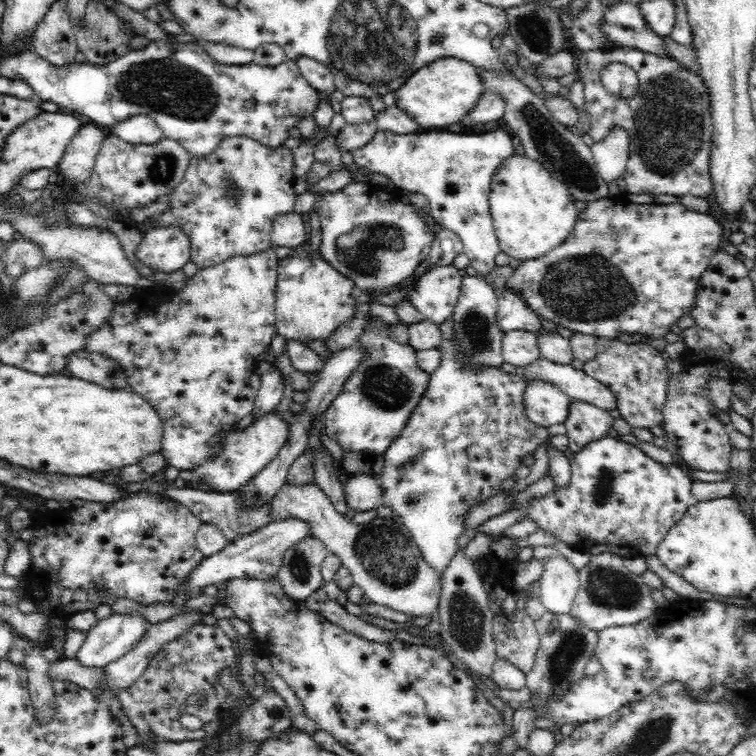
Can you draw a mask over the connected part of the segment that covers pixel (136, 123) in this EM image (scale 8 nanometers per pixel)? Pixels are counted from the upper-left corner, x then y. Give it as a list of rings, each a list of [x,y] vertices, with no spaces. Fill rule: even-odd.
[[[136,115],[117,122],[108,131],[133,145],[152,145],[165,138],[158,123],[146,115]]]

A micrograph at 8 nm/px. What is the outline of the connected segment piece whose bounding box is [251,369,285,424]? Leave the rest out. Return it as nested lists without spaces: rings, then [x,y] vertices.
[[[275,369],[261,376],[260,388],[255,390],[251,424],[262,420],[262,416],[266,416],[278,406],[280,399],[284,396],[282,391],[285,386],[280,378],[281,374]]]

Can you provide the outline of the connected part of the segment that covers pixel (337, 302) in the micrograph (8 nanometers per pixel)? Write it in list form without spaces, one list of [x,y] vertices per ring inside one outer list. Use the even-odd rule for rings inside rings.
[[[310,242],[298,244],[286,258],[280,258],[277,262],[277,333],[286,339],[298,339],[304,344],[313,338],[323,341],[338,324],[354,316],[357,304],[356,297],[352,295],[354,287],[354,283],[328,263],[319,250],[311,250]]]

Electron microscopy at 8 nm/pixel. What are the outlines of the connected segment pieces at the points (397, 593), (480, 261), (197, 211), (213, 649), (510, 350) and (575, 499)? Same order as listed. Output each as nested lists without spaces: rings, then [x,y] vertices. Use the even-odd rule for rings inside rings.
[[[285,484],[278,494],[274,496],[269,506],[268,522],[280,522],[280,520],[288,520],[295,518],[307,522],[309,532],[318,540],[322,541],[325,549],[330,554],[336,554],[348,574],[352,577],[352,582],[363,592],[364,601],[380,604],[399,612],[420,618],[420,616],[436,616],[439,614],[439,602],[441,596],[441,576],[438,571],[430,567],[424,559],[424,555],[420,552],[418,545],[414,542],[414,537],[410,529],[402,522],[402,520],[394,521],[391,518],[373,518],[368,524],[355,525],[352,524],[348,517],[339,513],[330,502],[330,499],[315,485],[308,486],[287,486]]]
[[[502,128],[470,134],[424,130],[399,135],[377,130],[368,144],[352,154],[360,169],[390,179],[394,192],[406,190],[426,196],[436,227],[458,236],[469,265],[477,276],[484,277],[496,268],[494,260],[501,252],[490,217],[490,178],[502,160],[514,153],[512,136],[511,132]]]
[[[238,136],[226,138],[218,148],[204,158],[191,158],[186,177],[181,186],[168,196],[171,207],[160,214],[157,226],[178,226],[186,232],[191,241],[191,261],[197,268],[230,259],[232,256],[250,256],[254,252],[270,249],[272,224],[278,213],[292,212],[297,196],[293,191],[296,180],[292,174],[291,150],[278,146],[268,148],[250,138]]]
[[[204,622],[196,624],[194,628],[190,628],[188,634],[178,636],[174,642],[166,644],[166,647],[159,653],[159,656],[156,656],[156,659],[152,660],[152,663],[143,672],[142,677],[136,680],[136,683],[128,686],[126,690],[120,692],[118,697],[122,701],[124,712],[130,717],[136,729],[138,729],[138,737],[142,739],[142,745],[144,747],[148,747],[151,751],[151,742],[149,742],[149,739],[152,736],[164,738],[172,742],[182,742],[190,739],[204,740],[207,736],[207,732],[204,729],[190,732],[179,722],[180,717],[183,714],[196,716],[196,718],[204,723],[204,726],[220,717],[224,717],[224,713],[220,711],[220,705],[225,701],[226,692],[216,682],[215,677],[225,667],[231,667],[236,673],[236,676],[239,675],[241,666],[238,662],[236,649],[237,646],[220,626],[207,625]],[[200,690],[203,690],[203,694],[207,694],[208,696],[206,705],[192,706],[187,704],[186,698],[190,694],[194,694],[194,692],[200,692]]]
[[[512,329],[504,334],[502,344],[503,359],[512,366],[526,368],[541,358],[535,333],[527,330]]]
[[[612,437],[591,440],[572,461],[572,478],[568,488],[558,488],[542,498],[532,498],[526,517],[538,521],[544,530],[551,530],[568,546],[581,548],[591,555],[612,553],[620,558],[655,554],[657,544],[670,528],[680,521],[688,508],[692,480],[674,463],[660,464],[650,459],[632,443]]]

